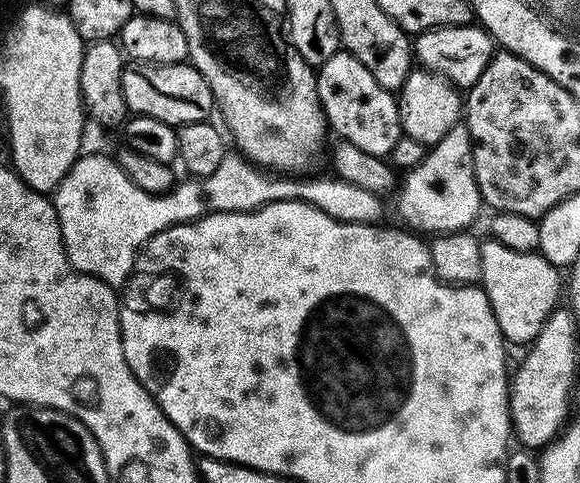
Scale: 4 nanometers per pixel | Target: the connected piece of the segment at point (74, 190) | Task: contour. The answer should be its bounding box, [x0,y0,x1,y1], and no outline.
[52,153,383,289]

